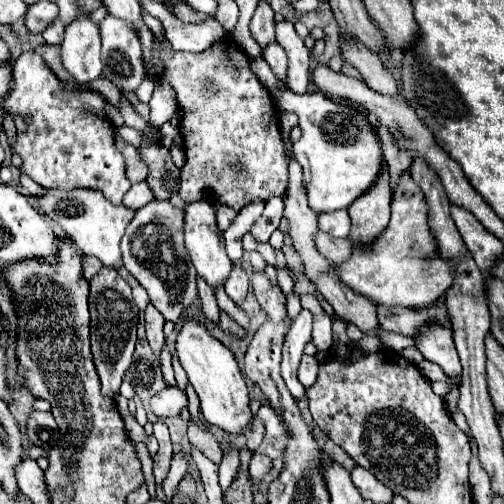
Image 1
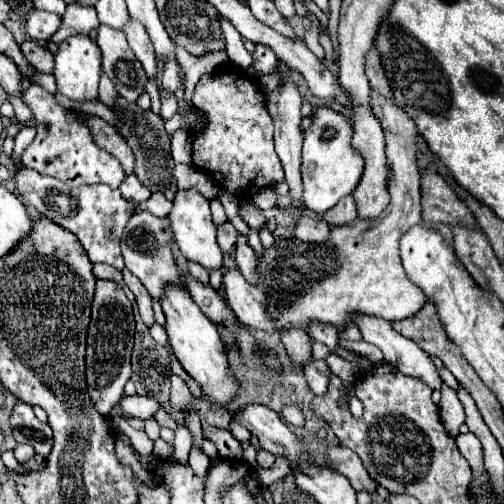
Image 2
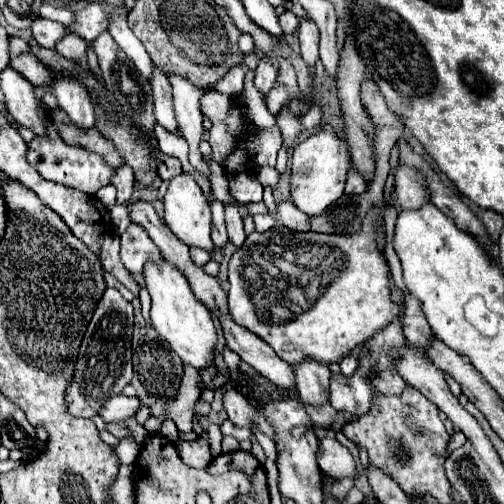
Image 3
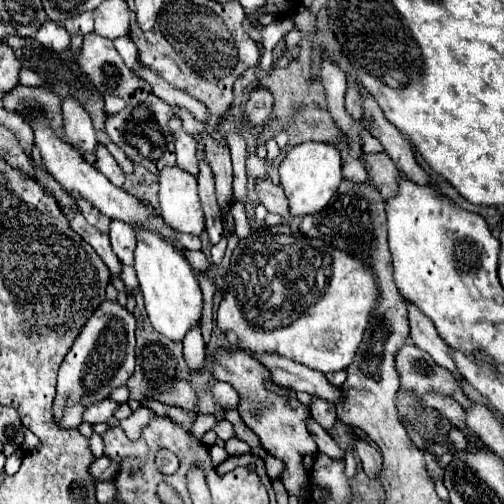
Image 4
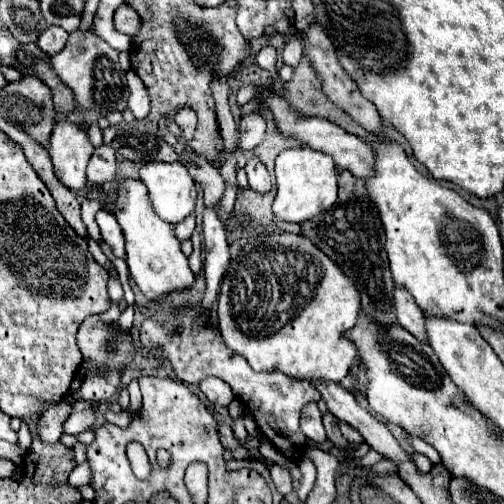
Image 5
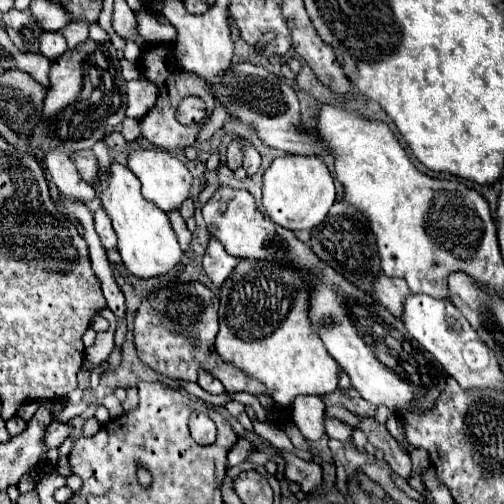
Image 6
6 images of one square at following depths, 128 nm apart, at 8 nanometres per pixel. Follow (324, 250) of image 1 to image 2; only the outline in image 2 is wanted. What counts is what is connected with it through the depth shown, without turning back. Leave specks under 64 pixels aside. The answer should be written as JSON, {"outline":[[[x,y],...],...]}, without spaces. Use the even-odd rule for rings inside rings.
{"outline":[[[304,216],[296,224],[296,238],[300,238],[306,244],[326,244],[330,238],[330,228],[322,220]]]}

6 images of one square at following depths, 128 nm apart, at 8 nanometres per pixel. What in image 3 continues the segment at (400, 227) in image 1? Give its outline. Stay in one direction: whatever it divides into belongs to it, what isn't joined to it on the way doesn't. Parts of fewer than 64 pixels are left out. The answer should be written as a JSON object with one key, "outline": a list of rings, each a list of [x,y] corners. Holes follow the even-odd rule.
{"outline":[[[384,198],[382,200],[382,206],[374,204],[370,210],[368,210],[368,216],[364,218],[362,226],[358,232],[354,234],[348,234],[348,236],[338,236],[338,234],[316,234],[316,232],[292,232],[284,226],[276,226],[268,232],[252,232],[246,242],[244,242],[244,248],[238,248],[230,260],[230,266],[228,266],[228,282],[230,282],[230,290],[228,290],[228,308],[230,308],[230,314],[232,318],[236,320],[236,324],[252,330],[258,338],[262,338],[264,342],[268,342],[274,352],[288,364],[298,364],[300,360],[304,360],[306,356],[312,356],[324,364],[328,362],[340,362],[356,344],[362,344],[366,340],[370,340],[378,330],[384,328],[384,324],[390,324],[396,316],[402,316],[404,312],[404,304],[398,304],[392,300],[392,292],[390,292],[390,268],[388,268],[388,262],[376,242],[376,230],[380,226],[384,226],[384,208],[388,206],[388,200]]]}

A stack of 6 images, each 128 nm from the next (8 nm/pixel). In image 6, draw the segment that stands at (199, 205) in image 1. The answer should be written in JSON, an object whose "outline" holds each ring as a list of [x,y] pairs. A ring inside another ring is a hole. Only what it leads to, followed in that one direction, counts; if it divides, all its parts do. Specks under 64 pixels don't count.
{"outline":[[[136,148],[130,152],[128,168],[138,176],[142,182],[142,194],[148,202],[156,204],[162,212],[172,212],[182,206],[182,202],[190,196],[192,188],[192,174],[188,168],[170,152],[158,150],[158,148]]]}

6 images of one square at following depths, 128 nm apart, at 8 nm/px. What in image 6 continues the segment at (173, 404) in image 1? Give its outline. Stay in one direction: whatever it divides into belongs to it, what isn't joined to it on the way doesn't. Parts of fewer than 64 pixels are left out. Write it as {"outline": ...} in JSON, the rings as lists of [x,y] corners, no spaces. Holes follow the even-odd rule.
{"outline":[[[52,420],[52,424],[48,426],[48,450],[58,448],[70,434],[72,434],[72,424]]]}

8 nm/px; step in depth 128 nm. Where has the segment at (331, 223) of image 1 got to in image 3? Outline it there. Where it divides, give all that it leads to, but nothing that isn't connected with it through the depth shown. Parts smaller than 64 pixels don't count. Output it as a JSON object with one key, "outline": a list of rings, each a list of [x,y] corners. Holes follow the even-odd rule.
{"outline":[[[352,168],[350,174],[348,174],[348,182],[346,182],[346,194],[348,196],[358,196],[362,192],[366,192],[366,184],[364,184],[360,172],[356,168]]]}

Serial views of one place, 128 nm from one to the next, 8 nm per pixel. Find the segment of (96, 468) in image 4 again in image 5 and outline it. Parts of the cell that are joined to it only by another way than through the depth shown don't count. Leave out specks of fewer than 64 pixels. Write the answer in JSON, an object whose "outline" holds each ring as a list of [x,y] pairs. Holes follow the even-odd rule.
{"outline":[[[84,462],[84,464],[78,464],[72,474],[70,474],[70,484],[72,486],[84,486],[84,484],[90,484],[90,478],[92,478],[92,468]]]}

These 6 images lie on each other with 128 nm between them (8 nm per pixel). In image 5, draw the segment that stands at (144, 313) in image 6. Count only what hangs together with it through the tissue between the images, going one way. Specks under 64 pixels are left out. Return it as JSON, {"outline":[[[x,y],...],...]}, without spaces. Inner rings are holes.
{"outline":[[[192,308],[186,314],[178,316],[178,322],[182,324],[182,332],[172,332],[156,326],[150,318],[142,324],[140,330],[140,340],[142,346],[146,348],[168,348],[168,360],[174,366],[174,372],[180,380],[186,384],[198,384],[200,380],[208,376],[216,376],[224,380],[234,396],[244,402],[244,406],[252,412],[258,430],[274,444],[278,452],[282,452],[286,458],[296,458],[302,456],[308,444],[308,438],[300,430],[300,410],[308,402],[318,402],[320,394],[312,384],[304,380],[296,380],[292,376],[286,376],[282,372],[254,372],[248,362],[232,352],[224,342],[222,336],[212,324],[208,322],[206,326],[196,324],[196,308]]]}

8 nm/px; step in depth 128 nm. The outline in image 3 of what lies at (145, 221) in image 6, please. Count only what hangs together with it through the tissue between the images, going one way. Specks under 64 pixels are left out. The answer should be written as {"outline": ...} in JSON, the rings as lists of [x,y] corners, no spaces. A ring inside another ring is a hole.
{"outline":[[[166,260],[148,262],[144,270],[146,288],[152,296],[152,326],[156,332],[168,342],[168,346],[180,356],[180,360],[196,370],[202,370],[212,364],[216,354],[216,328],[212,322],[212,314],[192,296],[188,280]]]}

